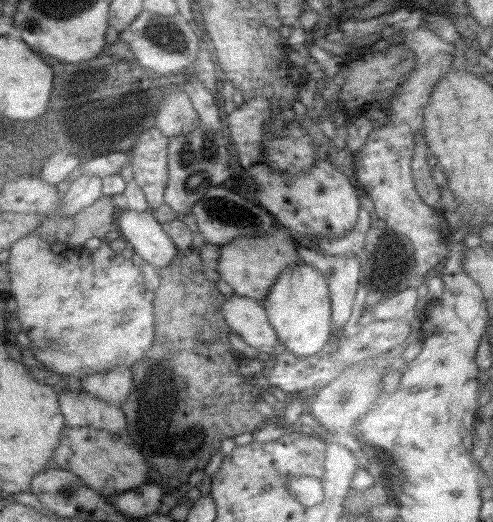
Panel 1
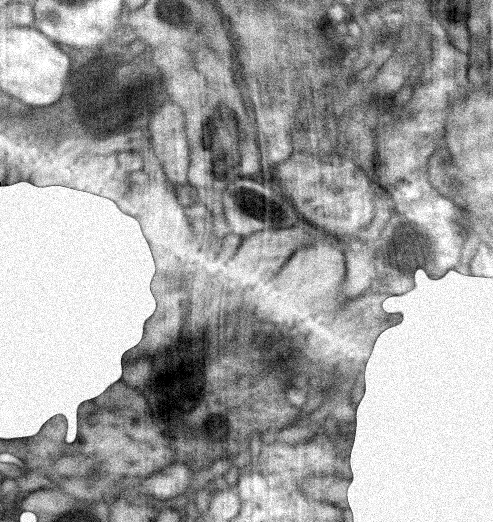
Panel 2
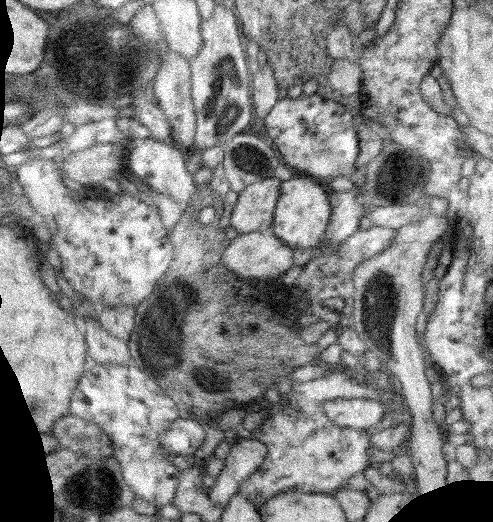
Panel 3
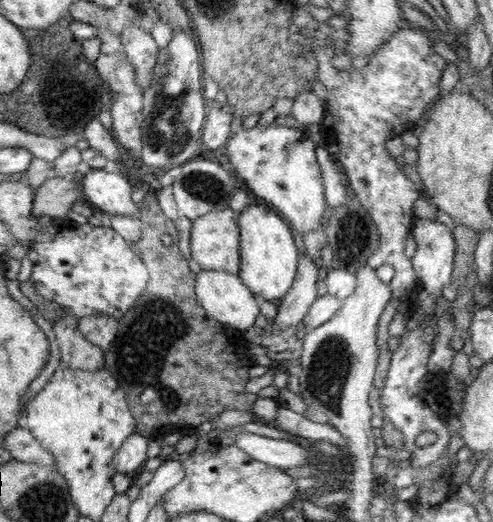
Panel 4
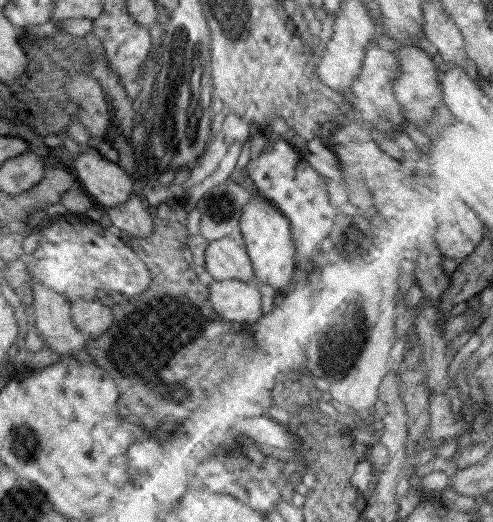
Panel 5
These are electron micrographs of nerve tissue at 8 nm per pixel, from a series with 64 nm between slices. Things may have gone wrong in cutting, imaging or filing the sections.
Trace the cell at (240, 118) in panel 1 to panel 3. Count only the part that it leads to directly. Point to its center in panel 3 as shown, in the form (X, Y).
(265, 94)

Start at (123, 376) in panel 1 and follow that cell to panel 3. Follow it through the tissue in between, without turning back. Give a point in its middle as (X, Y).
(120, 323)

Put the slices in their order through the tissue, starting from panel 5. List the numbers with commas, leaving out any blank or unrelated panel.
5, 4, 3, 2, 1

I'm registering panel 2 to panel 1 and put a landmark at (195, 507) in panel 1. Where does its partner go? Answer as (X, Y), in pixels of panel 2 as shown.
(219, 494)

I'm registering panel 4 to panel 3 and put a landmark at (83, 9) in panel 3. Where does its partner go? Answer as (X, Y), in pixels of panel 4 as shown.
(65, 35)

